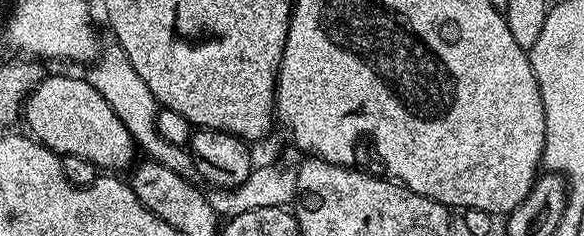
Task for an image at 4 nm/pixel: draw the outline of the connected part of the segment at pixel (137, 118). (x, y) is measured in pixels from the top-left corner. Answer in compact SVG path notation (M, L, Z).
M111 43L108 49L106 46L102 50L101 55L95 58L88 69L91 70L85 73L86 80L90 81L93 87L97 87L97 91L101 91L105 103L109 103L113 111L117 111L117 119L121 119L121 123L129 127L131 140L135 142L138 152L144 158L161 163L161 167L169 167L169 171L177 171L181 179L194 182L197 177L195 161L186 148L161 139L161 131L157 131L155 122L156 117L159 116L160 106L156 102L153 91L145 87L145 79L141 79L141 75L133 71L133 63L129 63L123 48L118 43Z

